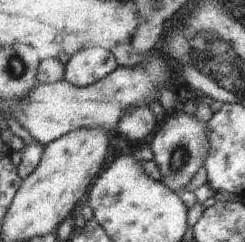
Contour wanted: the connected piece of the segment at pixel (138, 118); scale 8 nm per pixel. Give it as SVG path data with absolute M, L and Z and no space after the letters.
M134 106L120 118L116 133L126 136L130 142L142 142L146 136L156 133L156 118L149 106Z

